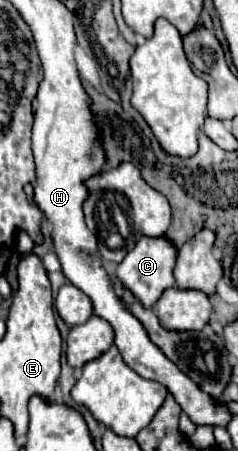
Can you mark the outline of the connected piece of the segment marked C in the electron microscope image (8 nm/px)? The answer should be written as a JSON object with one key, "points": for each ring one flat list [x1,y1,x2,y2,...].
{"points":[[140,239,136,243,136,247,124,257,124,261,118,265,118,279,120,283,132,291,132,295,138,299,138,303,142,303,144,307,152,307,160,295,174,287,174,263,176,263,176,247,172,243,166,243,166,239]]}

